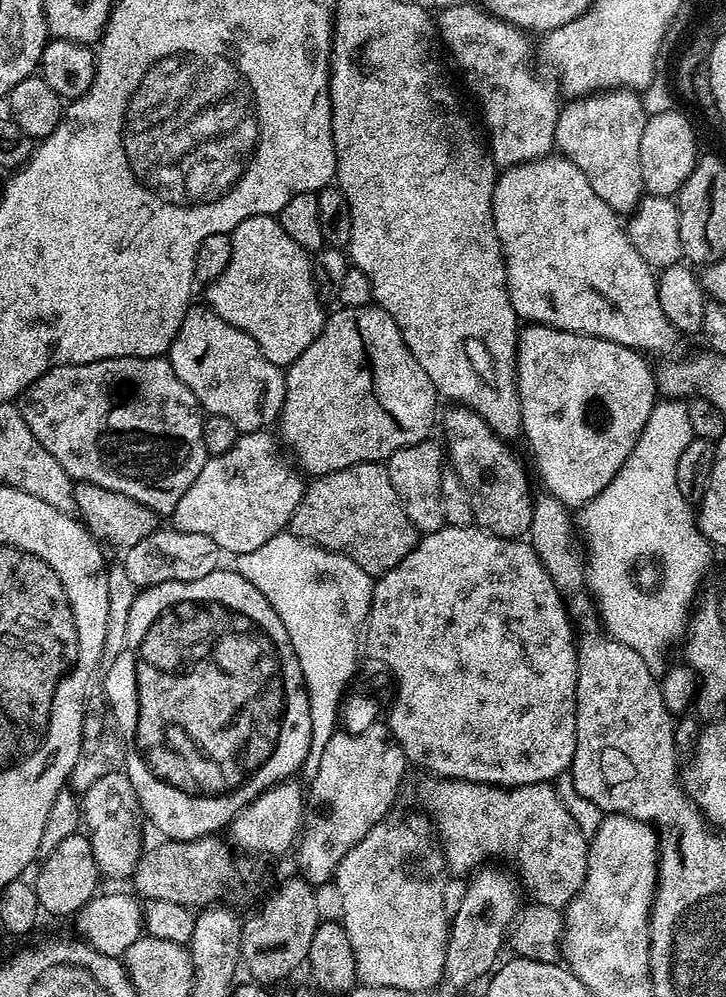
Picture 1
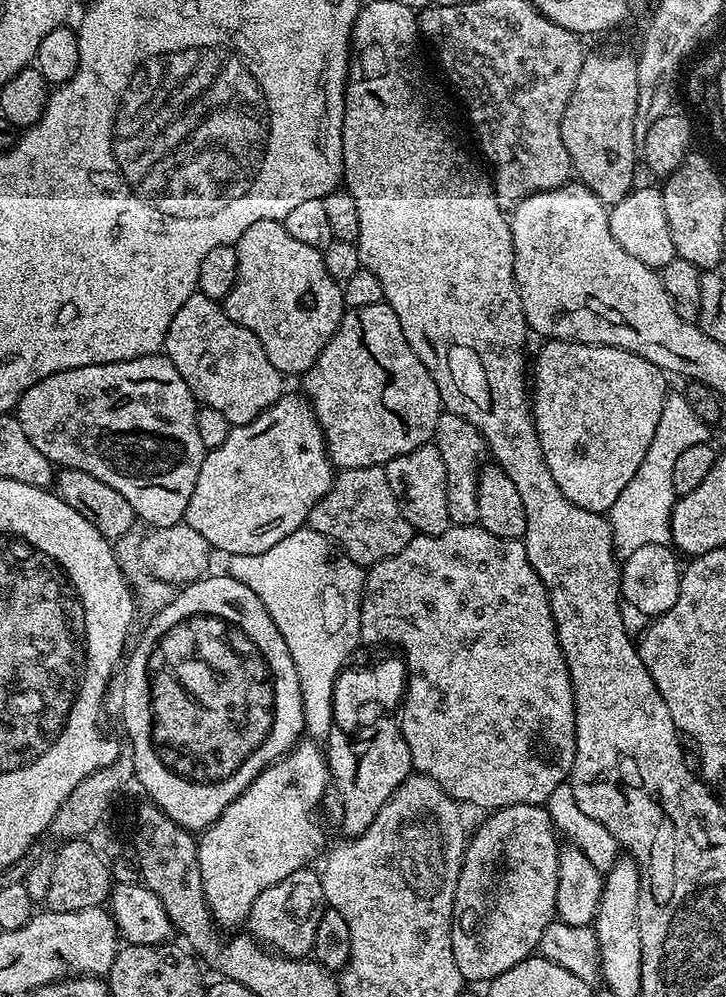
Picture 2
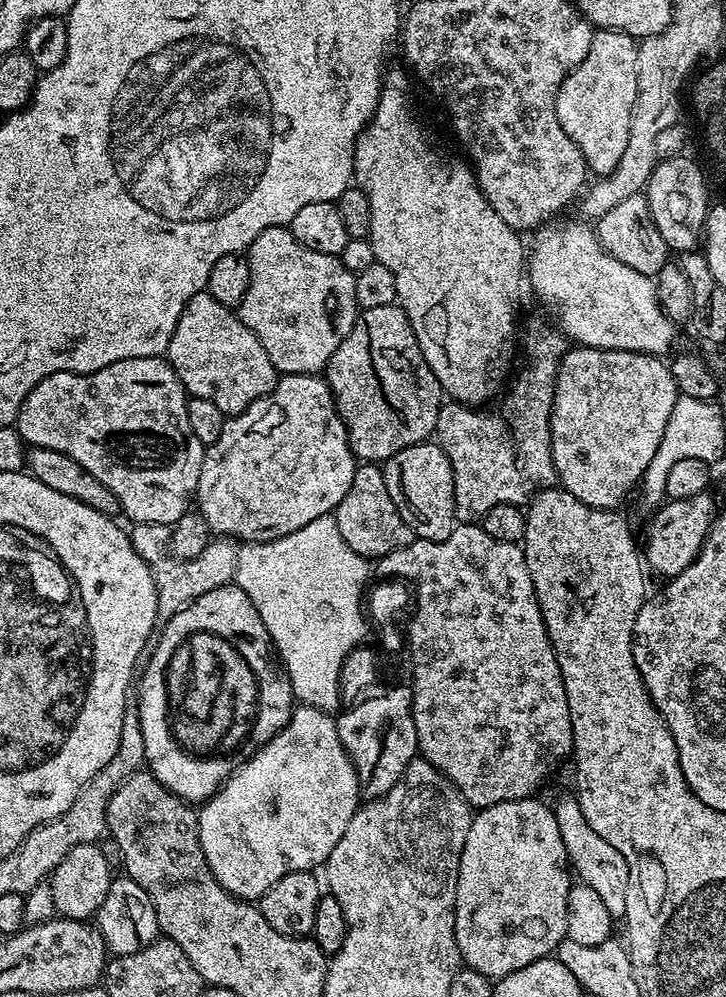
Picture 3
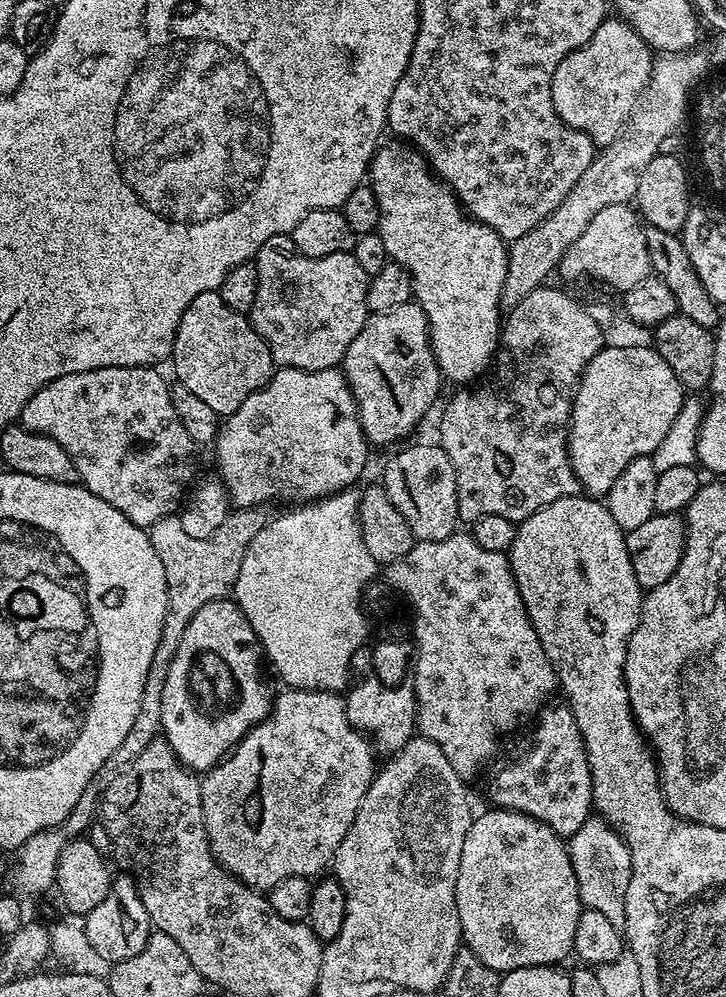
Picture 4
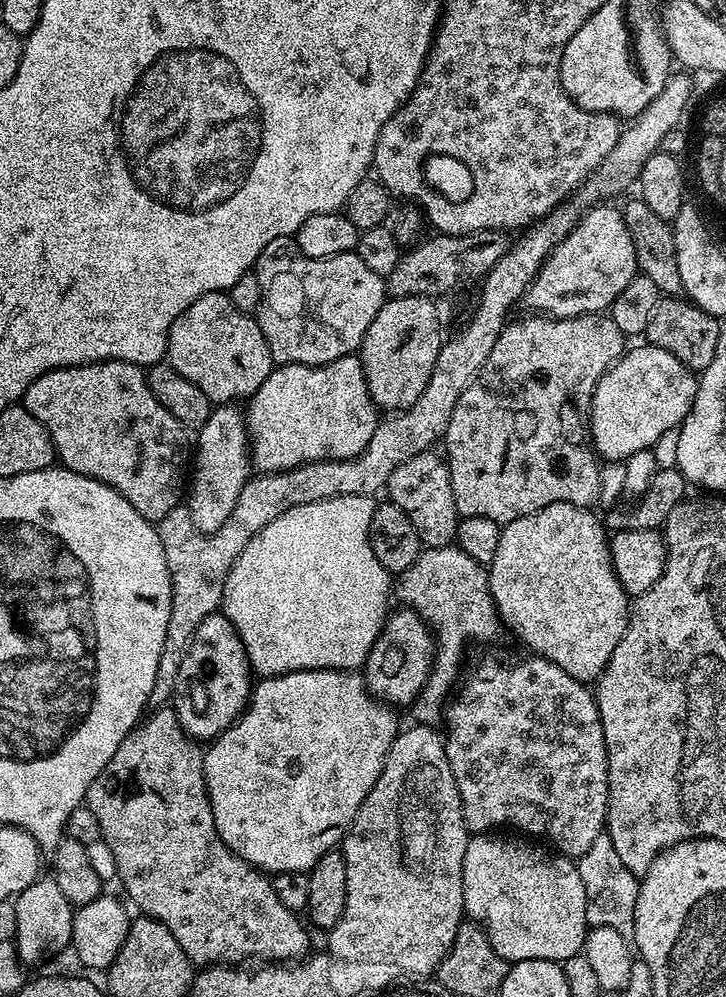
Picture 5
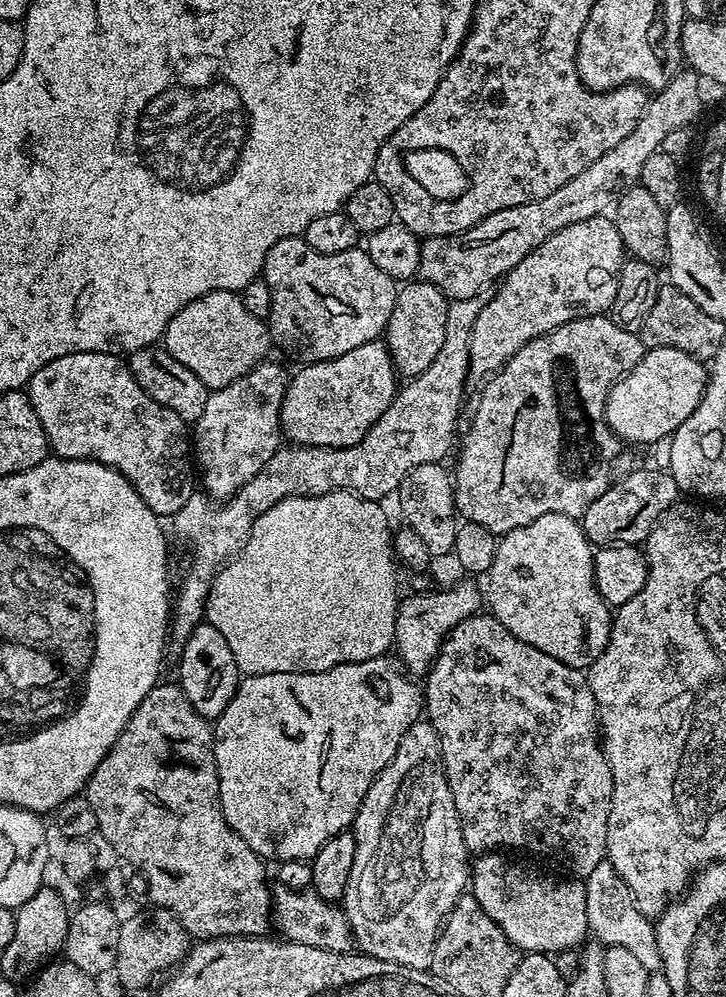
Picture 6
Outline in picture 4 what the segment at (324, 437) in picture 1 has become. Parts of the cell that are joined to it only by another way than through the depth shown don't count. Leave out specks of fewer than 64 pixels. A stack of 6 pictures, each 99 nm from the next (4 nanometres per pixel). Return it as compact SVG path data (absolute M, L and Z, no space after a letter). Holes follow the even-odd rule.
M409 302L394 306L394 310L371 313L362 330L358 330L358 338L350 342L342 371L354 394L360 425L369 445L392 444L410 435L431 410L442 385L422 306Z

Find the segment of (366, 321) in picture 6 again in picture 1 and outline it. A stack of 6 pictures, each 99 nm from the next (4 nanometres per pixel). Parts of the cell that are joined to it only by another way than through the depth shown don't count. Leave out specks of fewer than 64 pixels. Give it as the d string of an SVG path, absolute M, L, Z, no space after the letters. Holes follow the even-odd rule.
M251 216L242 222L231 232L232 249L230 250L230 266L214 278L203 289L207 307L222 318L230 326L250 334L254 342L280 369L287 369L288 365L295 362L298 354L306 351L306 346L318 338L326 319L326 311L320 303L322 297L316 290L314 274L312 273L312 256L286 230L282 230L279 219L276 216Z

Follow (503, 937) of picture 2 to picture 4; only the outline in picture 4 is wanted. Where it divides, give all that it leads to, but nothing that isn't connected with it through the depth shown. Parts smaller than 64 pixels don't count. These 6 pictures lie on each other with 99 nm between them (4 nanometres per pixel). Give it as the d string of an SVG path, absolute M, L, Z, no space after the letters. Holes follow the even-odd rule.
M489 809L473 819L459 859L455 905L458 906L463 943L486 966L501 974L534 965L557 965L573 953L578 918L584 909L567 845L556 832L532 815L508 809Z

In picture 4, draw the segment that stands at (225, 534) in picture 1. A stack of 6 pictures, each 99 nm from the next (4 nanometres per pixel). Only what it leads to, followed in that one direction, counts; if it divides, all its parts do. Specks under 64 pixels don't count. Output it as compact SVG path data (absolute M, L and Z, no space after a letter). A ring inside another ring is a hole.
M339 367L318 370L317 372L307 372L297 368L276 368L268 384L259 388L254 394L250 394L250 398L246 398L246 402L242 402L242 406L238 406L238 410L223 421L220 434L214 441L215 448L216 468L220 471L218 479L227 490L229 501L240 508L264 506L267 505L267 500L276 500L279 496L284 500L296 500L292 502L315 502L326 496L334 496L337 492L351 489L352 483L363 474L364 467L368 464L368 451L370 451L368 439L364 437L364 431L358 418L354 394L350 390L348 379L345 378Z

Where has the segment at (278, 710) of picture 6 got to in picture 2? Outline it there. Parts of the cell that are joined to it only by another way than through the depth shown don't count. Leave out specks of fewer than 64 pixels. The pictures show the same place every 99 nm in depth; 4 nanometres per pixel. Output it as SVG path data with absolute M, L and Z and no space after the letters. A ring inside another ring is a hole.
M304 738L296 747L280 759L275 760L226 810L222 810L214 823L203 829L196 850L196 863L200 866L202 886L212 919L221 929L236 928L245 923L250 914L250 906L254 906L254 898L262 894L274 882L282 882L286 874L294 874L294 870L309 867L312 859L320 852L324 844L324 832L316 821L316 811L324 800L324 791L330 788L328 761L319 743Z

